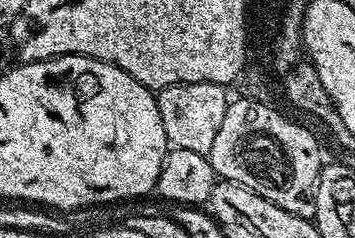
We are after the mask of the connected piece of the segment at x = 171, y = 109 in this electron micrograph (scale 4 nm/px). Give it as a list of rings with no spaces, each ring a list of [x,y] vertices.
[[[180,82],[156,91],[159,116],[163,119],[163,132],[167,136],[170,147],[187,148],[187,152],[199,152],[208,156],[211,152],[211,144],[215,144],[215,136],[223,124],[223,116],[227,116],[231,98],[225,93],[227,93],[226,87],[214,82]]]

